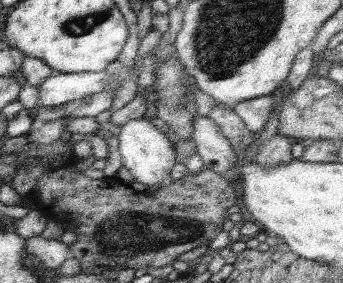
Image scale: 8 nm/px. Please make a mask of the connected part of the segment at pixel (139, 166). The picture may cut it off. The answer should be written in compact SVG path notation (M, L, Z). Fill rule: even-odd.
M132 119L120 126L118 133L118 151L122 156L123 167L130 170L132 176L140 182L149 187L160 187L164 181L168 181L168 175L176 163L176 153L172 149L172 143L168 141L168 137L158 131L150 121L142 119Z

